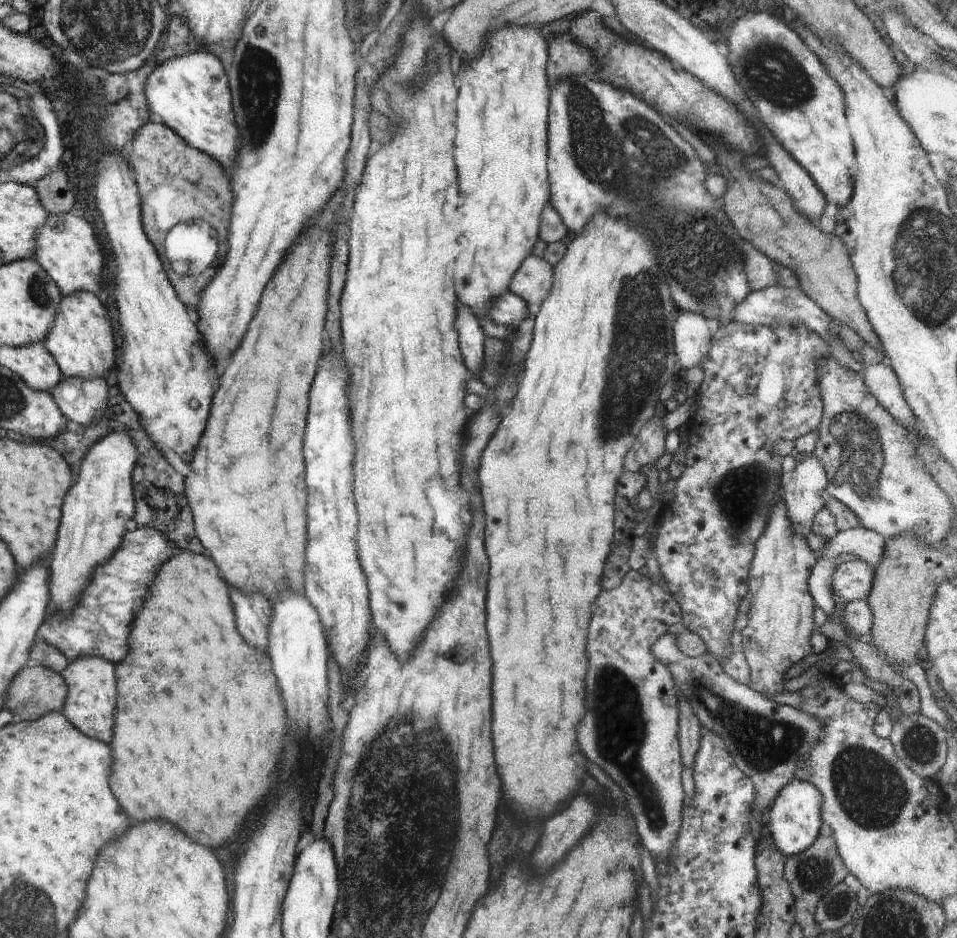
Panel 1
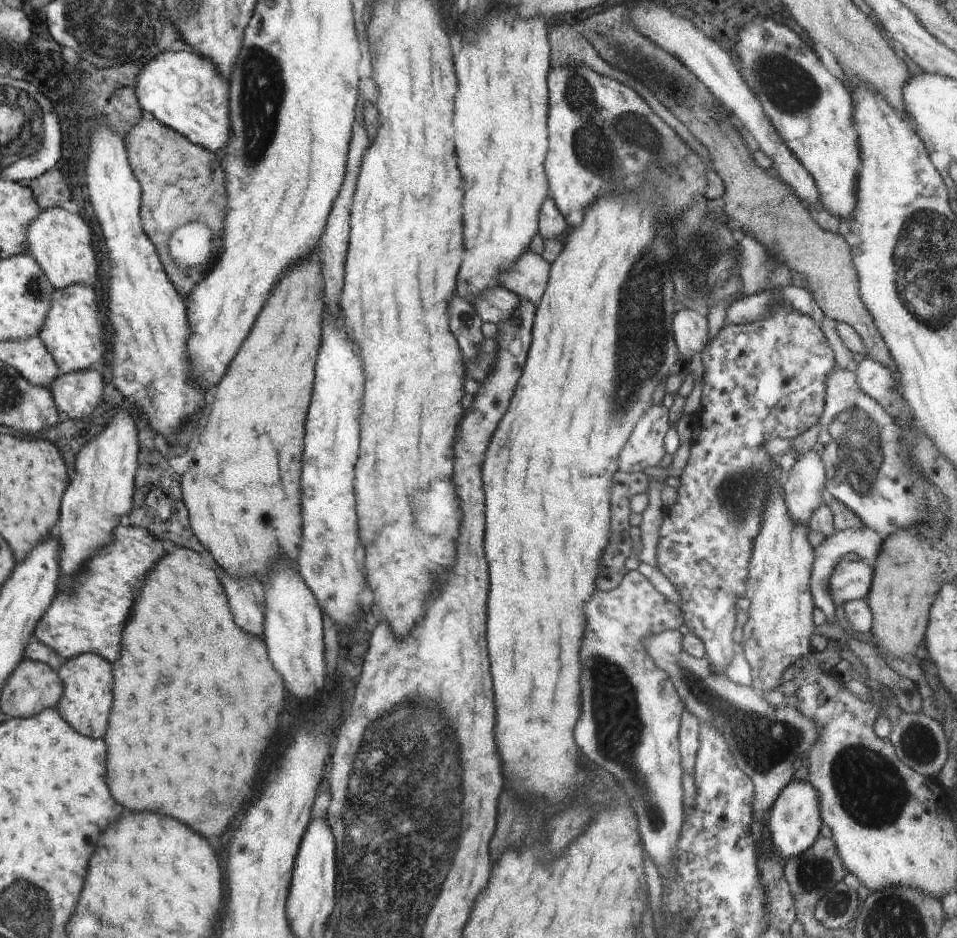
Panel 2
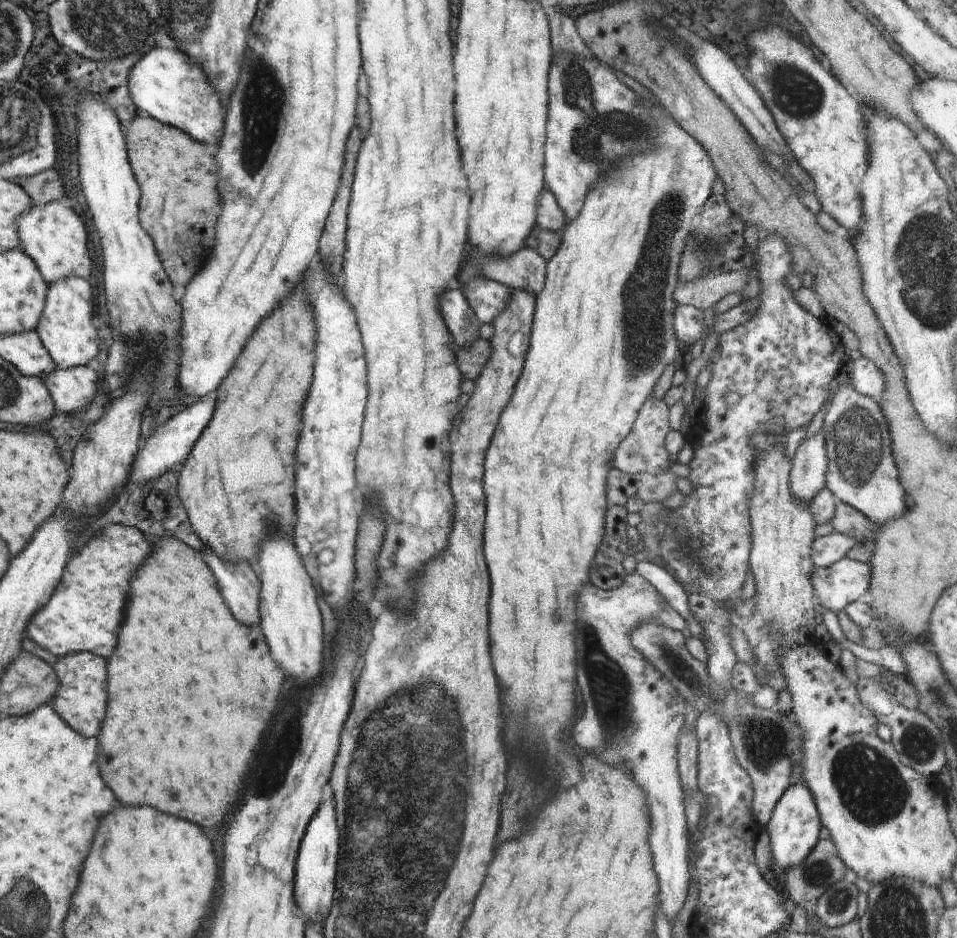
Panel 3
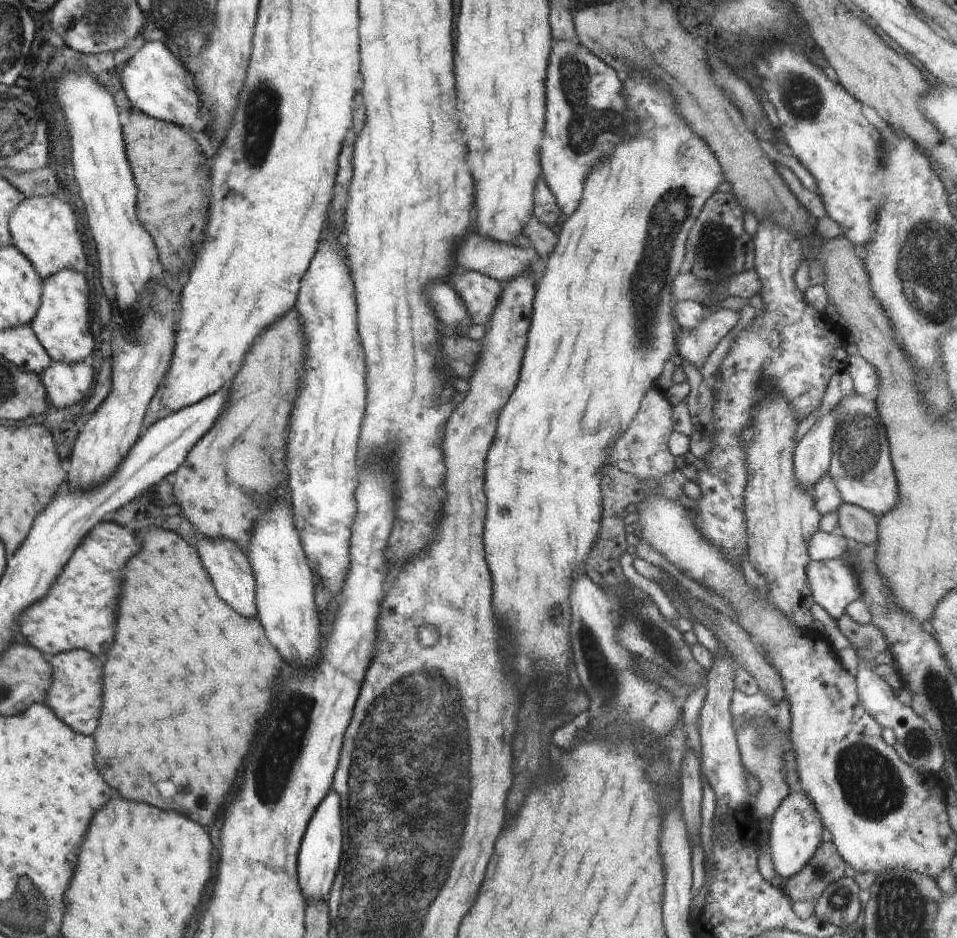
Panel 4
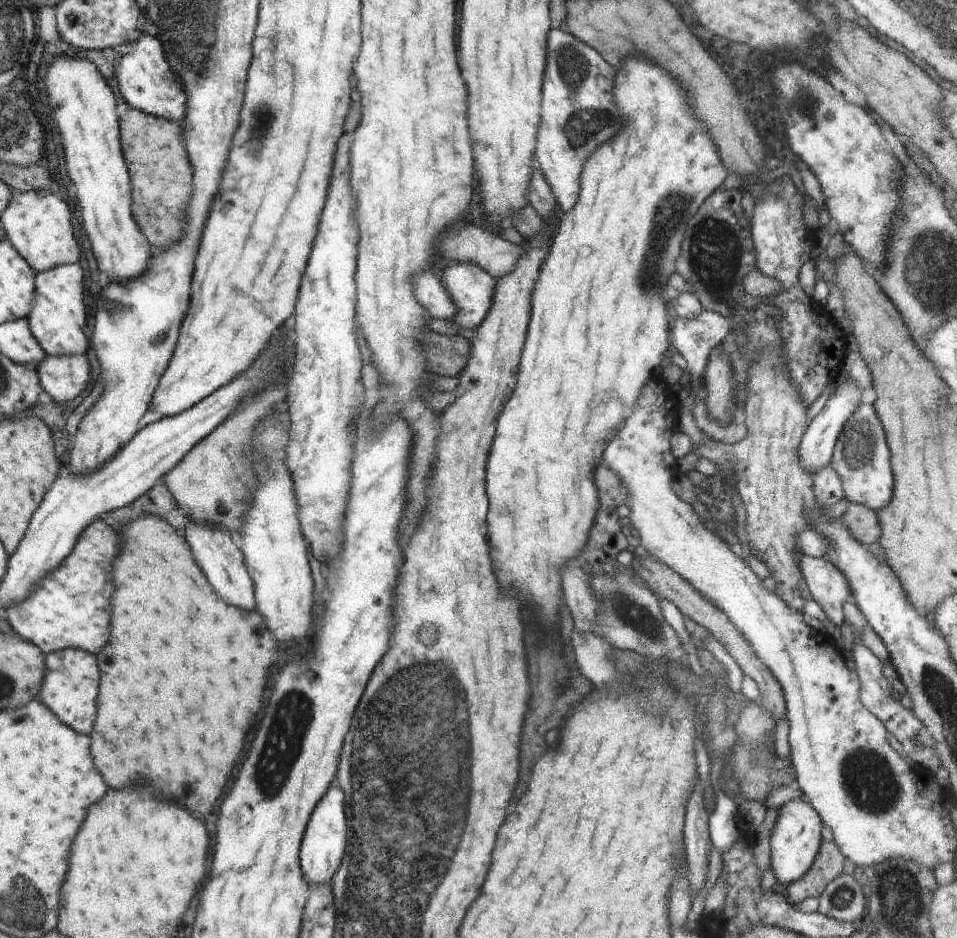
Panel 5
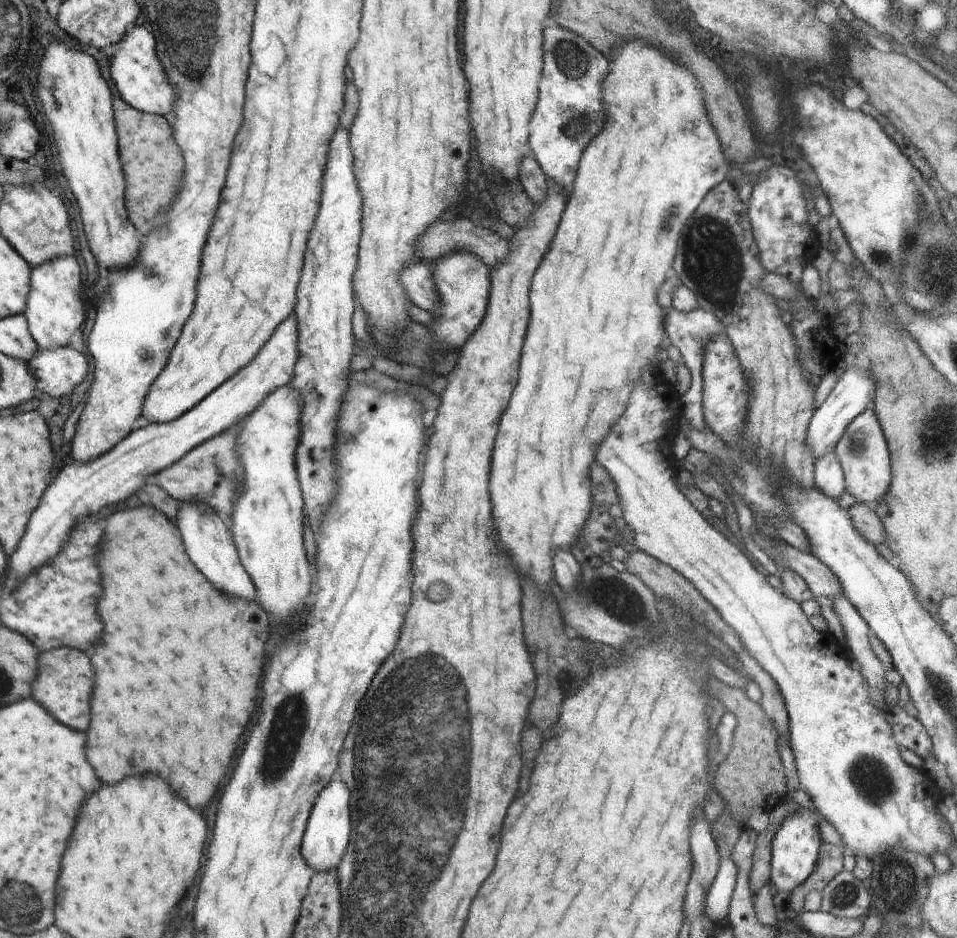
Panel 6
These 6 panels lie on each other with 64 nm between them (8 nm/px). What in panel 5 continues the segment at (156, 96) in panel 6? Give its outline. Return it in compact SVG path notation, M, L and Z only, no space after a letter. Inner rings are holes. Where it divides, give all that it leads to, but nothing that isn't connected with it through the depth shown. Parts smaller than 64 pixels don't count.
M145 33L139 35L132 50L118 60L114 74L118 80L119 90L130 106L158 118L184 122L188 98L182 80L178 80L178 76L172 72L172 68L166 62L158 38Z

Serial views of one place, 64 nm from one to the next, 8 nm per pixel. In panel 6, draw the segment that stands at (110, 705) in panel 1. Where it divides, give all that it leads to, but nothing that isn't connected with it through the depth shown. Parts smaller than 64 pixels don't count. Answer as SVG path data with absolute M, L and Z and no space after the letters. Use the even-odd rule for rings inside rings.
M58 648L39 652L39 673L34 685L33 699L41 703L58 722L74 730L88 730L90 720L90 694L94 684L94 672L86 654L72 648Z

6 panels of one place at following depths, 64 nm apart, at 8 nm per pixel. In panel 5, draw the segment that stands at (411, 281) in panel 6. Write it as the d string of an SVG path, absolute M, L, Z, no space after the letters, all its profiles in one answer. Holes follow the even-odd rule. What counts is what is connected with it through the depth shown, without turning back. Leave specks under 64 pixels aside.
M426 270L418 274L414 280L414 296L424 310L430 312L430 317L452 320L456 316L456 306L444 288L442 280L436 276L436 271Z

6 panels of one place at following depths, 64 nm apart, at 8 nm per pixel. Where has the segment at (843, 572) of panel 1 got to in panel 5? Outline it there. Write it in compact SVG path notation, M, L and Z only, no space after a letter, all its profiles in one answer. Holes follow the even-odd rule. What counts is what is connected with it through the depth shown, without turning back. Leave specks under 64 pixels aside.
M800 556L798 566L812 599L834 626L840 626L844 621L844 604L853 598L846 576L826 558Z

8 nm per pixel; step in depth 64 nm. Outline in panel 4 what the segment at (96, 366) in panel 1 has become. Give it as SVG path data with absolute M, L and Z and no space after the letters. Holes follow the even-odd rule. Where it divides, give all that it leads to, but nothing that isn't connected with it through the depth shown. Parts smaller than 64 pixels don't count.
M61 270L53 277L43 279L41 308L33 318L31 326L53 362L78 364L94 350L94 340L88 330L88 290L84 274L75 270Z

